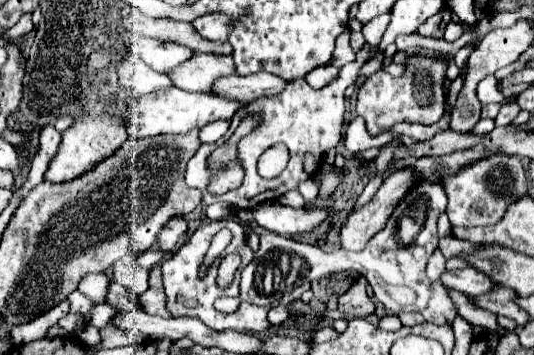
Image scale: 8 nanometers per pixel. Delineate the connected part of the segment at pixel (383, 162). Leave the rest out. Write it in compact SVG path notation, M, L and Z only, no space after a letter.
M395 139L395 141L392 141L391 143L386 144L381 148L381 151L377 157L377 160L375 159L375 164L377 168L376 174L382 174L384 175L388 164L390 163L393 152L395 149L401 145L402 141L399 139Z

